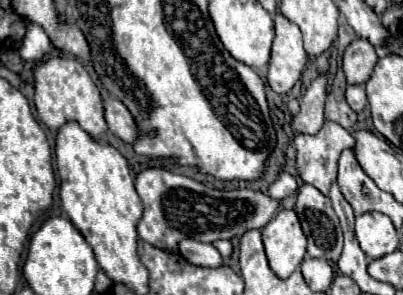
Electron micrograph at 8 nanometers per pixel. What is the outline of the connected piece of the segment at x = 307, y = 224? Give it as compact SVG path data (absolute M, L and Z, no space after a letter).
M302 185L294 211L308 239L308 255L336 263L342 251L342 229L330 199L316 187Z

